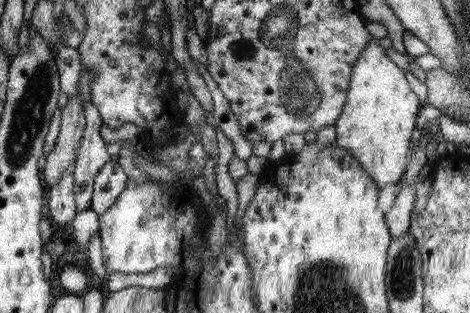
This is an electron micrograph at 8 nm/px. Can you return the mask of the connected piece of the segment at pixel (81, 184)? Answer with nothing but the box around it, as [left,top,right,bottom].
[73,100,112,211]

